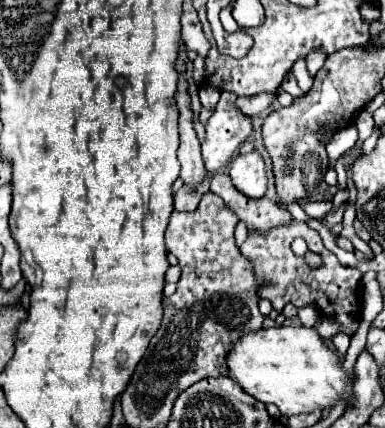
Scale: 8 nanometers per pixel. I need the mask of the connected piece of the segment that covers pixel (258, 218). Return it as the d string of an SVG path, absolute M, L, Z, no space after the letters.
M227 172L223 174L215 174L211 178L211 190L223 198L223 202L239 216L239 220L243 220L247 224L249 230L261 230L263 228L273 228L277 224L283 222L291 222L289 212L277 208L275 202L271 202L269 198L245 198L241 192L237 192L237 188L233 186L231 178Z

